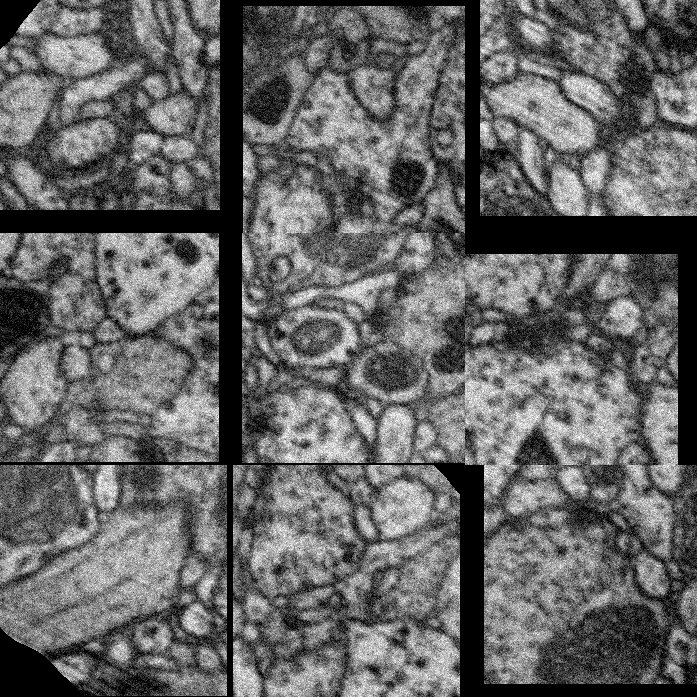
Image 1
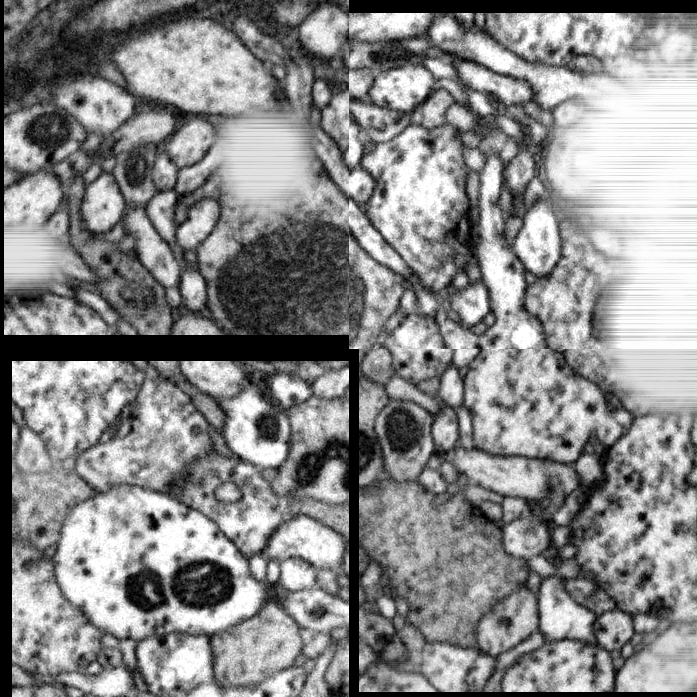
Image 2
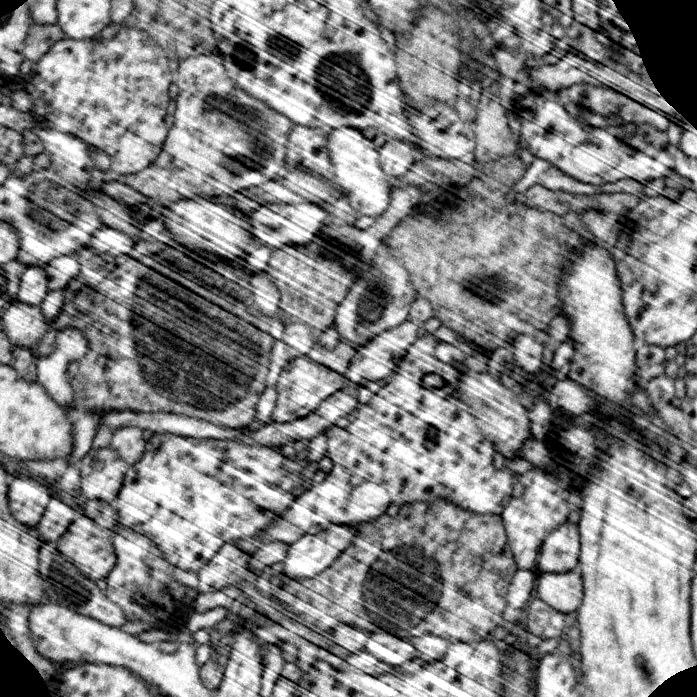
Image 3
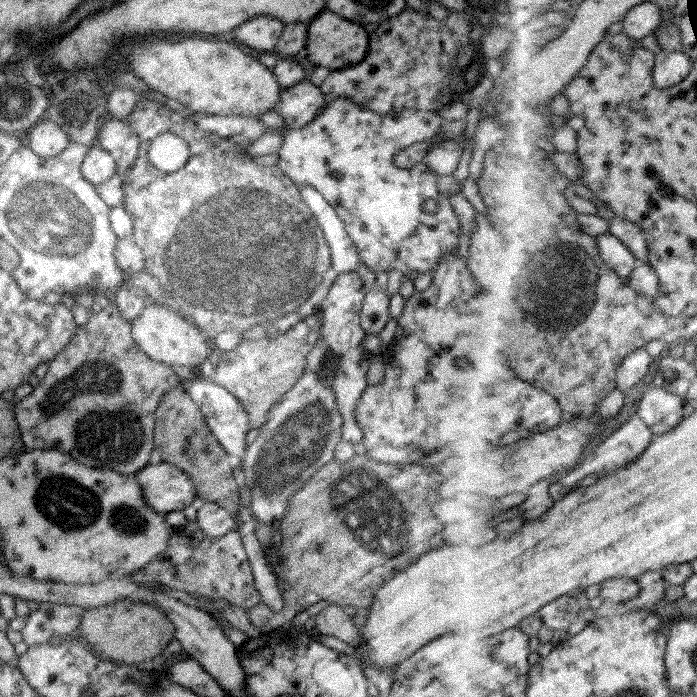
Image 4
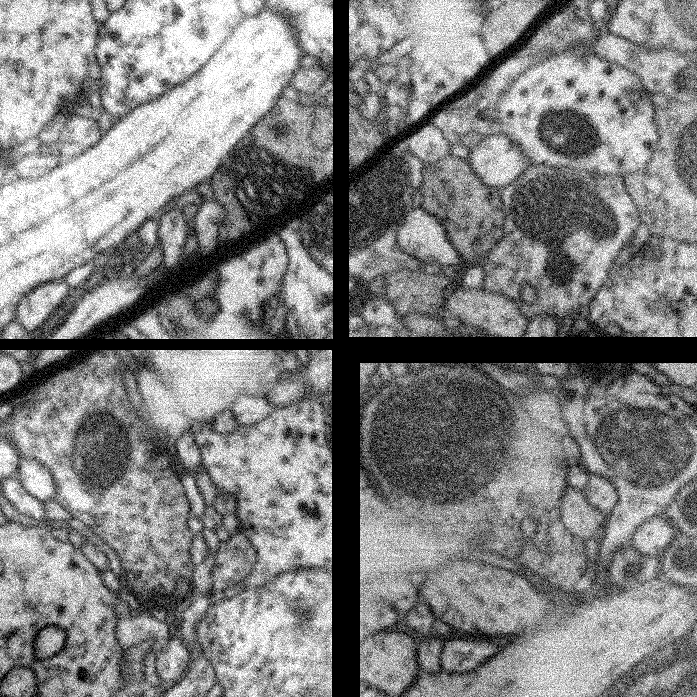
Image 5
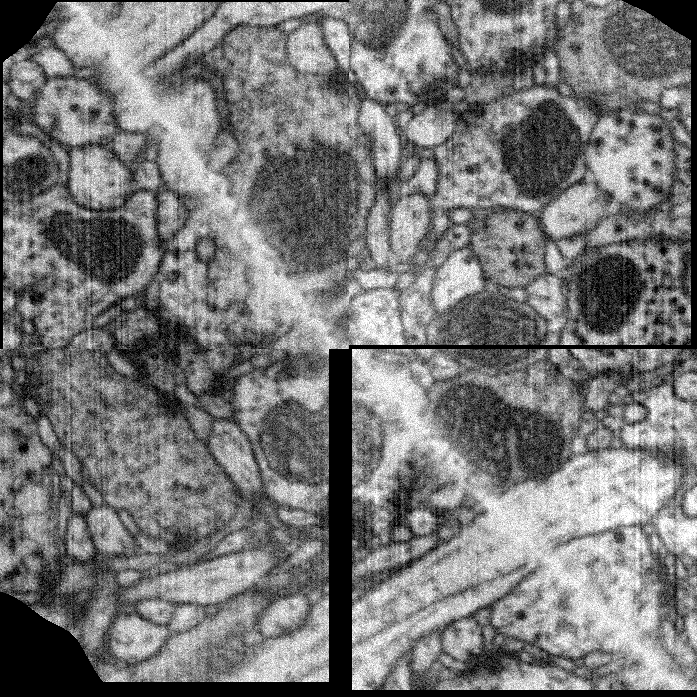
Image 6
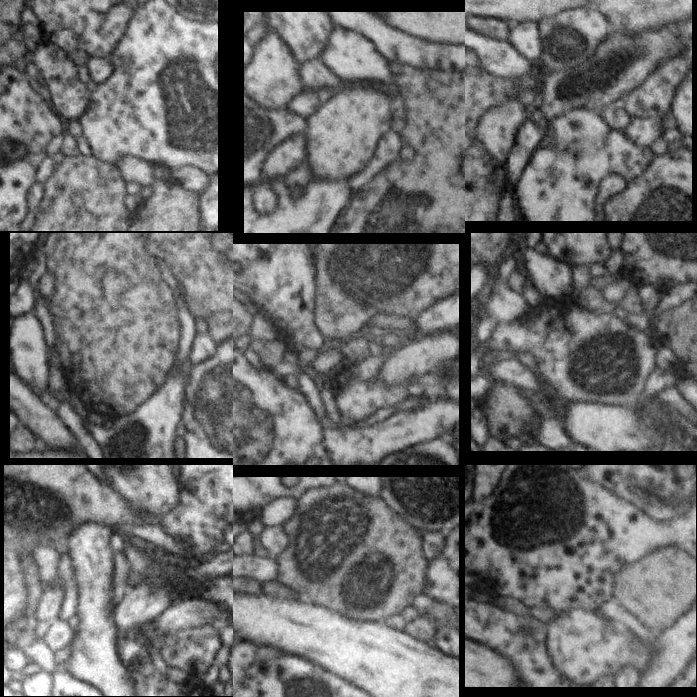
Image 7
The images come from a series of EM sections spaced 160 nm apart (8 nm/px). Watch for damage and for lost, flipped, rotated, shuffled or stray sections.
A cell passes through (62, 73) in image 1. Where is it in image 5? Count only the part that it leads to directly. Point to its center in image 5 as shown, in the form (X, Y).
(459, 656)

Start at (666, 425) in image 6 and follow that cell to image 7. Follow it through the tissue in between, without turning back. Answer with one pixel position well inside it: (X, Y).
(521, 639)

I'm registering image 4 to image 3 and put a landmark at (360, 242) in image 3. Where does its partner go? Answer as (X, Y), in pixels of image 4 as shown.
(259, 443)

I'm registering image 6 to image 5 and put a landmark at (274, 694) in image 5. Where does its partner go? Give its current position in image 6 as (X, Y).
(23, 237)

